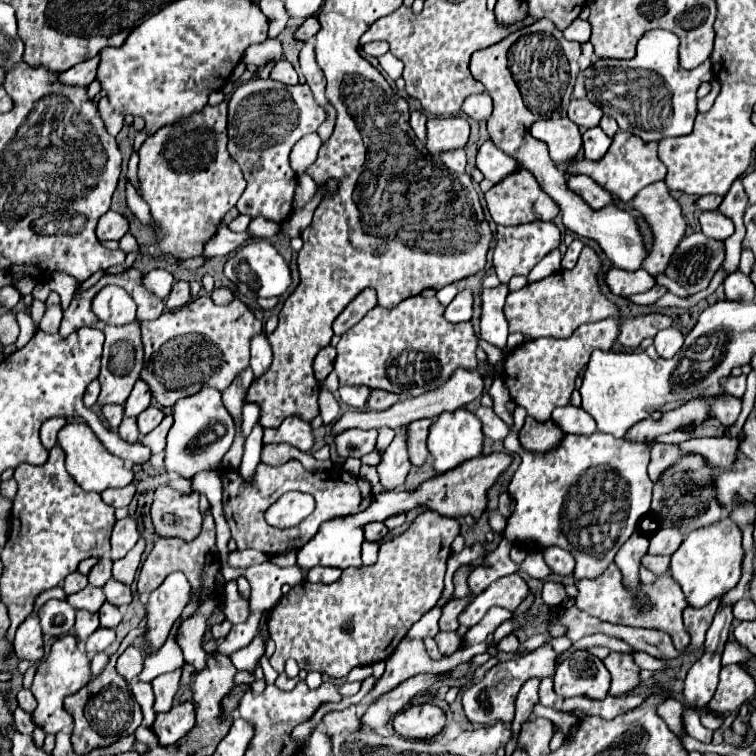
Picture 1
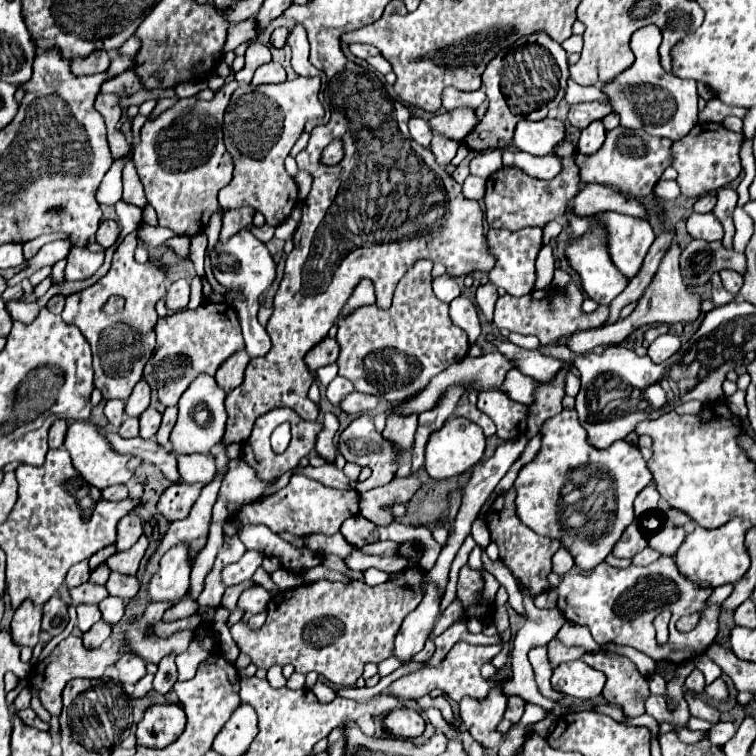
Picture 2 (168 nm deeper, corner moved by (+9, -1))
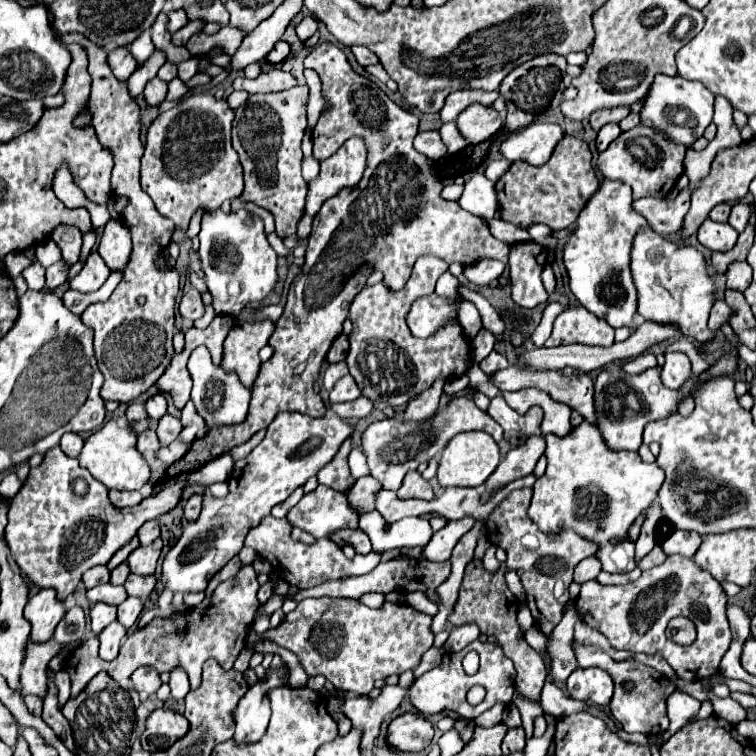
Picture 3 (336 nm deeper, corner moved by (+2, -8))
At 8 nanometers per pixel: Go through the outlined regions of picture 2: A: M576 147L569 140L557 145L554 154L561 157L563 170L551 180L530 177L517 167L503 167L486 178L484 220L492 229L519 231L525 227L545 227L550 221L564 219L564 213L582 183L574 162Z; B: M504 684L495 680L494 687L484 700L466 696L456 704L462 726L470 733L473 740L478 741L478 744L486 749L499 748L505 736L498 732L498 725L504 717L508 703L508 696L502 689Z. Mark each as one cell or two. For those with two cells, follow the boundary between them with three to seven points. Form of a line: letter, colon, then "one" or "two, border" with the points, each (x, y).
A: one
B: one

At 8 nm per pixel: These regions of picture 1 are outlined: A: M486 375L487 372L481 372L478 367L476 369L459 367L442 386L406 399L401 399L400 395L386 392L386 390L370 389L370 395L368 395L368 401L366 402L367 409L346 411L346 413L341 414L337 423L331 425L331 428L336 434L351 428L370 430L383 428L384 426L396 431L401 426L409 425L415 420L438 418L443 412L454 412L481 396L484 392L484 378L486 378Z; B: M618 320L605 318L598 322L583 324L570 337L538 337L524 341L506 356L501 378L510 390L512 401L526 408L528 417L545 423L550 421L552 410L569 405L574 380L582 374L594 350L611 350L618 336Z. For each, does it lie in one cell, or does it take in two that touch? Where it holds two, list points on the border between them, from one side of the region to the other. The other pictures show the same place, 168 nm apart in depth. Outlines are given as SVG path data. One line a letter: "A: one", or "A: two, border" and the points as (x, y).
A: two, border (400, 399), (385, 409), (367, 409)
B: one

